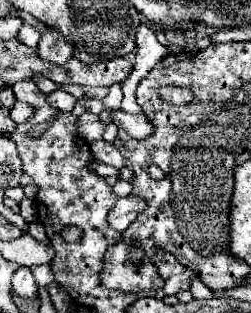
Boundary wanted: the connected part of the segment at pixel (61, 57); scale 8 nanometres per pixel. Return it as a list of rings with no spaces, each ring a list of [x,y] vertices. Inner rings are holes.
[[[47,28],[47,32],[41,36],[41,42],[39,42],[39,46],[37,46],[37,54],[39,54],[43,60],[51,62],[51,64],[63,66],[63,64],[71,58],[73,48],[71,48],[65,40],[61,40],[61,36],[57,36],[55,32],[51,32],[51,30]]]

